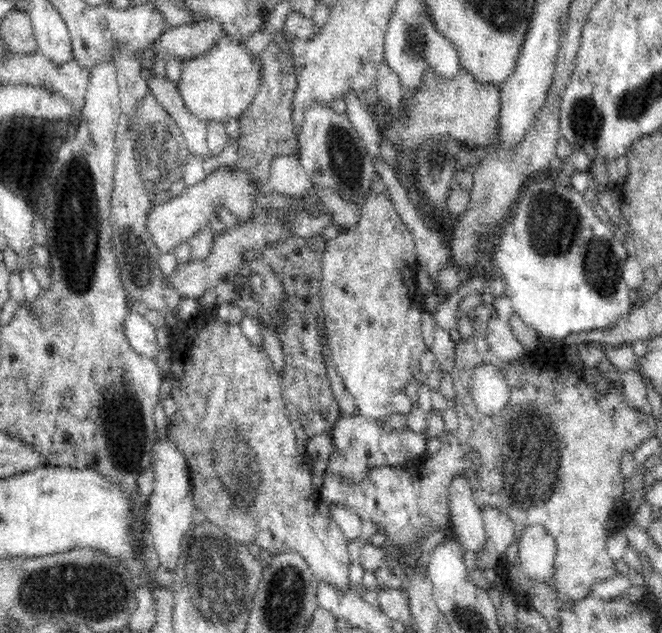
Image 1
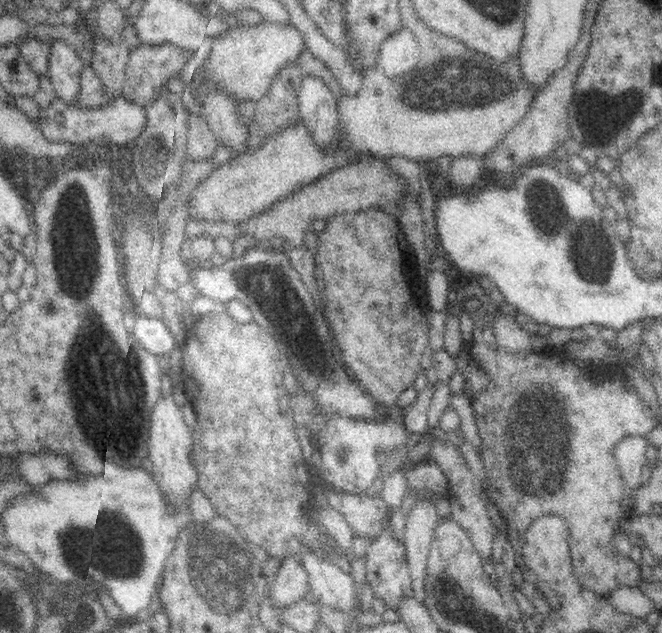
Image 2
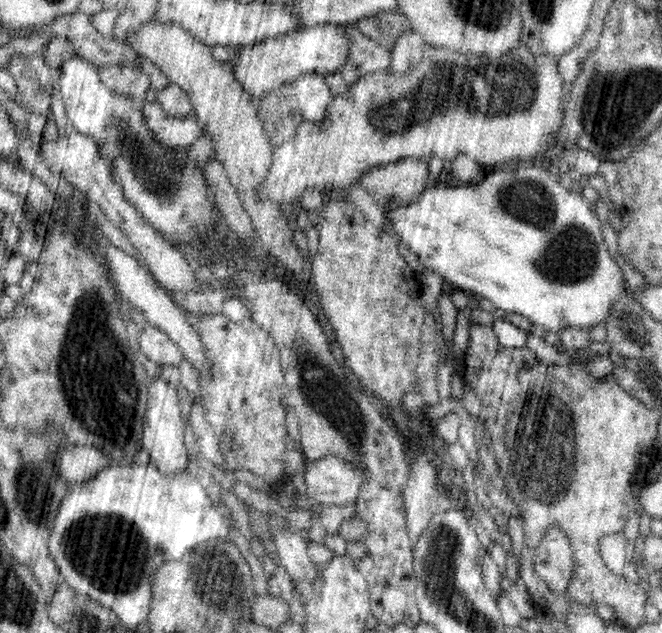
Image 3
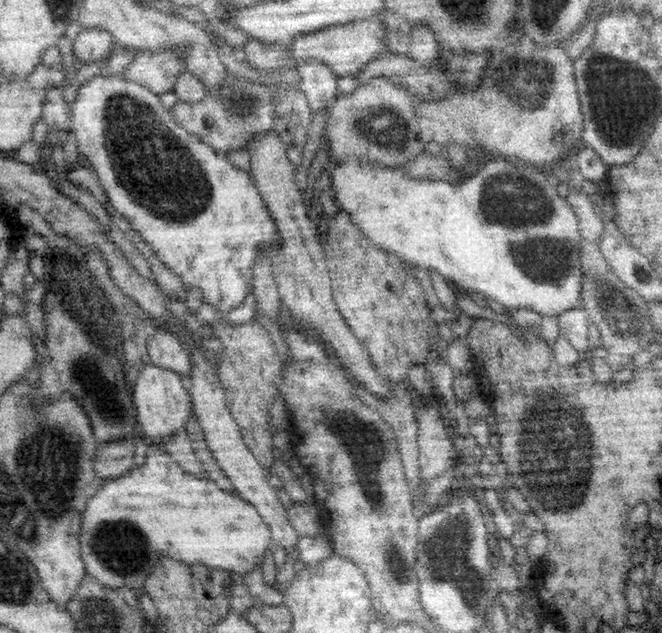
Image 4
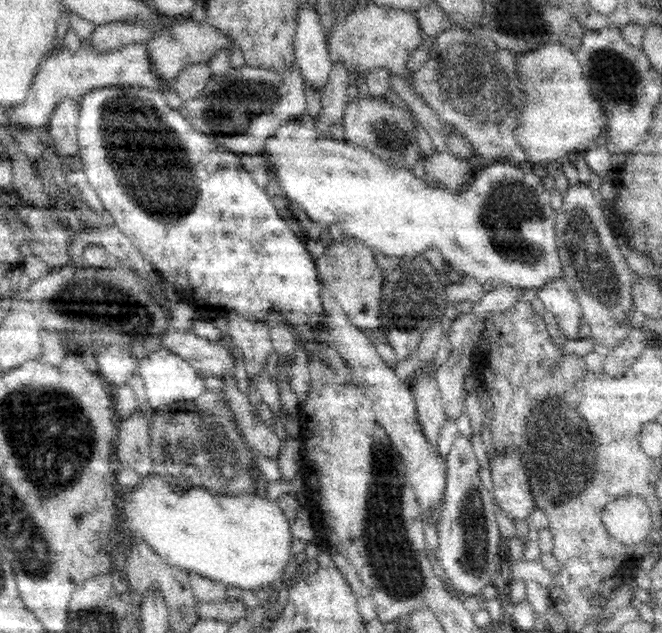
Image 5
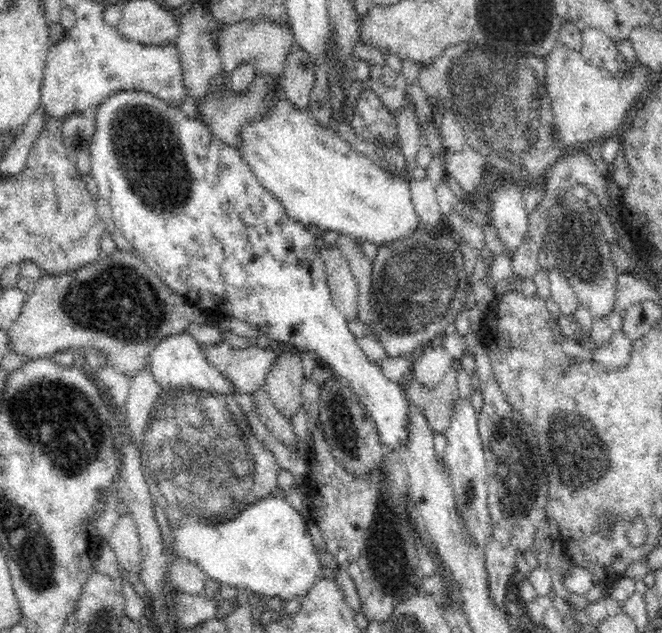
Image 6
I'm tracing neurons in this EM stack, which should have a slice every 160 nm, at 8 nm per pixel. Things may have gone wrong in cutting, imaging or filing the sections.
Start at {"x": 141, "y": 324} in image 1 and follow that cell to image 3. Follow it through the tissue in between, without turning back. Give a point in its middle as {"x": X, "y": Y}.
{"x": 154, "y": 344}

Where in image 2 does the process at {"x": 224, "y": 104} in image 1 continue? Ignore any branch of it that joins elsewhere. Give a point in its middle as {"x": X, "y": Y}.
{"x": 246, "y": 62}

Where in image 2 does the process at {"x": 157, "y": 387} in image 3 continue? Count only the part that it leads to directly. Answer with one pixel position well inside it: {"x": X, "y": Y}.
{"x": 170, "y": 440}

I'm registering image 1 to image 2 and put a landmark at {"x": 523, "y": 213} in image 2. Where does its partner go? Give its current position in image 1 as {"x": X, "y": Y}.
{"x": 521, "y": 221}

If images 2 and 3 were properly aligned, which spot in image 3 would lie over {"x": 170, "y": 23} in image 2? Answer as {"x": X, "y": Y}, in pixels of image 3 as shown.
{"x": 172, "y": 15}

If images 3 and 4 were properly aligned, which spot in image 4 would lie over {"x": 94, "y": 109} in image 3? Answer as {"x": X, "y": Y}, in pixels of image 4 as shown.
{"x": 99, "y": 109}

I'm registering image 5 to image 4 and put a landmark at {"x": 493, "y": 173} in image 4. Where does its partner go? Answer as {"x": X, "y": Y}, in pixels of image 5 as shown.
{"x": 496, "y": 173}

